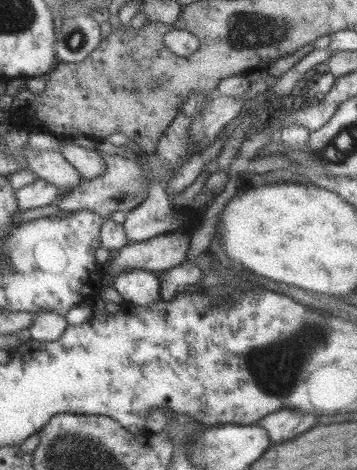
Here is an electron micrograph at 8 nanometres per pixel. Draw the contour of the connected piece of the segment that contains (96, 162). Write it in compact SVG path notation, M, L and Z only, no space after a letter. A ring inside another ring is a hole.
M60 137L61 155L81 174L83 178L99 177L105 170L105 160L97 149L78 146L70 138Z

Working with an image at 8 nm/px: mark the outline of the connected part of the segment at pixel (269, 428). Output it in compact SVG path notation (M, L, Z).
M280 410L263 416L256 424L265 428L273 444L278 444L292 440L316 426L317 416L296 410Z

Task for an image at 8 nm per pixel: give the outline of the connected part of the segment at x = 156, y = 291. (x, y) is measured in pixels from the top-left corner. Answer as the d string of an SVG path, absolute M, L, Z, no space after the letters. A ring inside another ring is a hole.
M136 269L126 270L109 279L104 276L103 284L116 289L124 302L142 308L152 308L154 302L160 302L160 279L155 272Z

